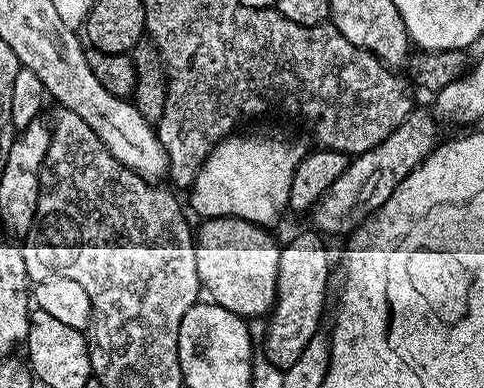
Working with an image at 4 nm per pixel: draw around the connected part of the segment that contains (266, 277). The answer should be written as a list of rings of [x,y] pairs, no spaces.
[[[207,219],[200,224],[201,228],[195,231],[195,246],[197,248],[197,268],[199,269],[199,277],[201,278],[201,286],[204,294],[208,296],[212,302],[217,303],[223,309],[227,309],[231,313],[241,316],[242,319],[248,321],[250,319],[259,319],[268,316],[273,309],[273,302],[277,300],[277,278],[279,277],[279,259],[281,257],[281,247],[271,236],[268,235],[264,226],[256,223],[248,223],[242,219]]]

